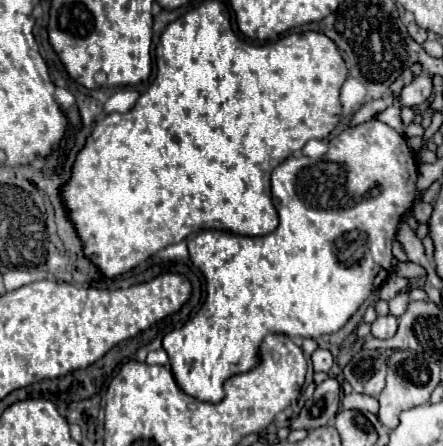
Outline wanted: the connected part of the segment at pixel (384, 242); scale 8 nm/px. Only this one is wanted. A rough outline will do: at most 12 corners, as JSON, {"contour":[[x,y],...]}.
{"contour":[[372,118],[270,177],[266,236],[188,240],[164,336],[220,402],[266,334],[338,332],[392,270],[418,162]]}

